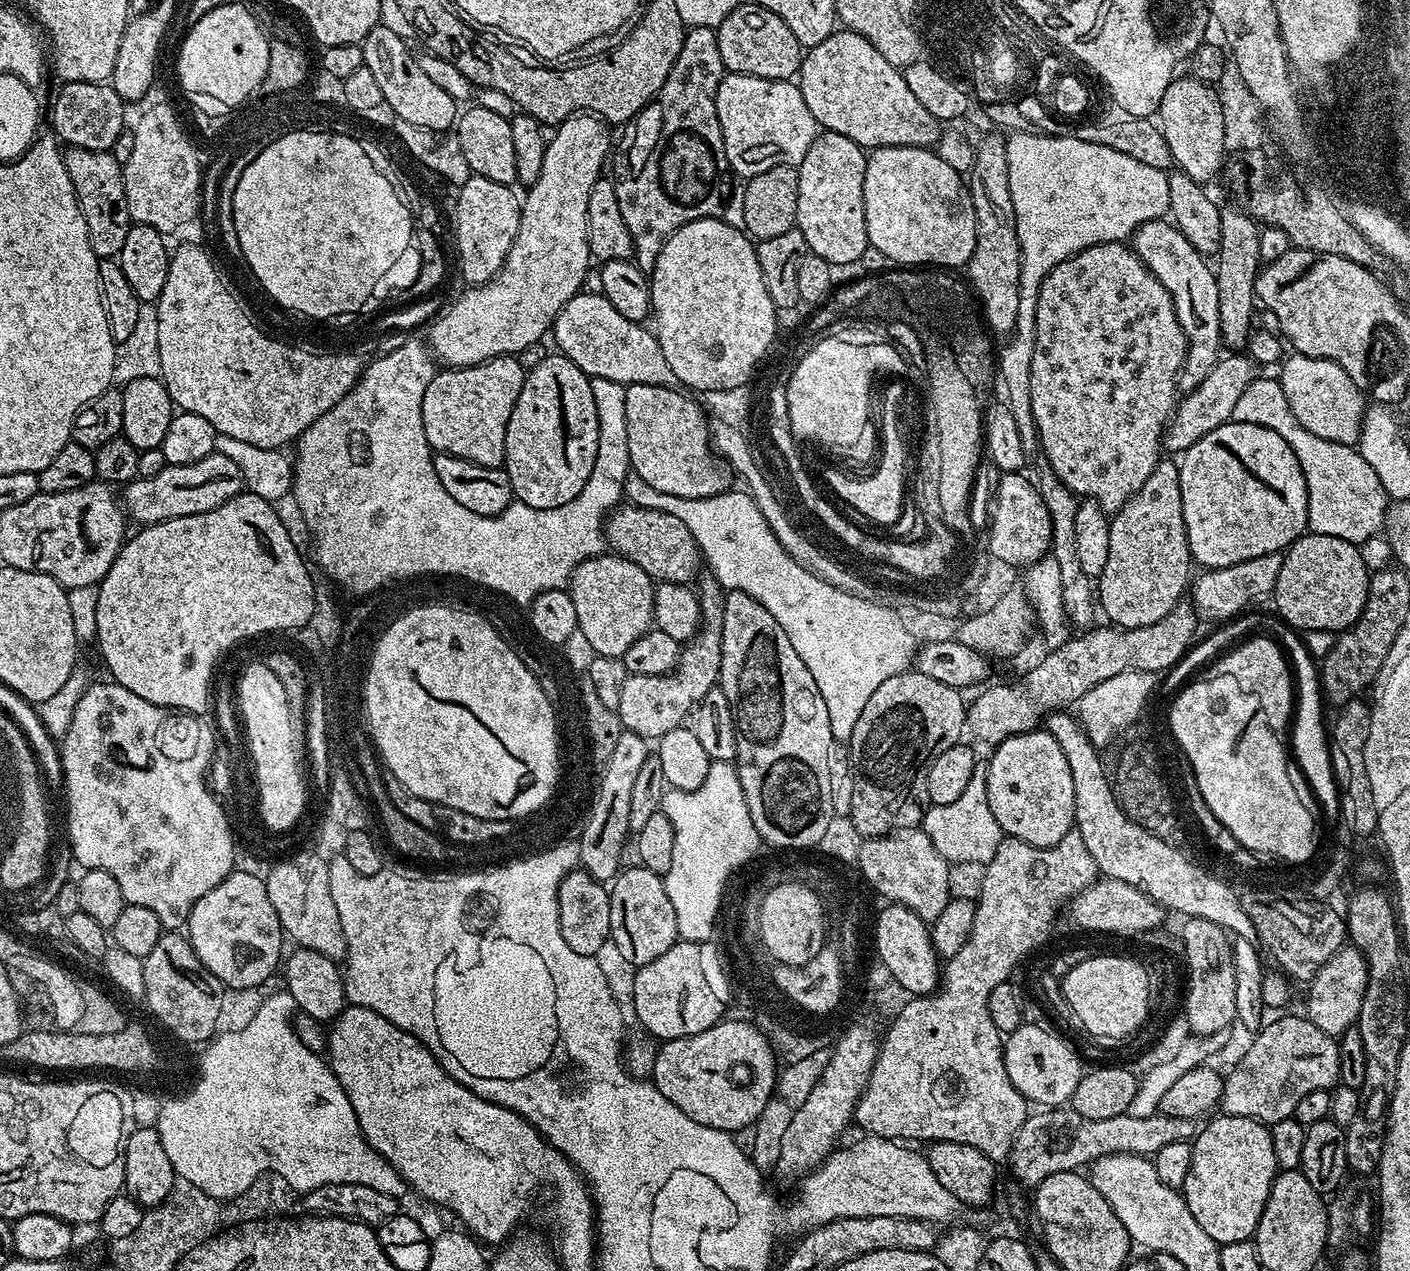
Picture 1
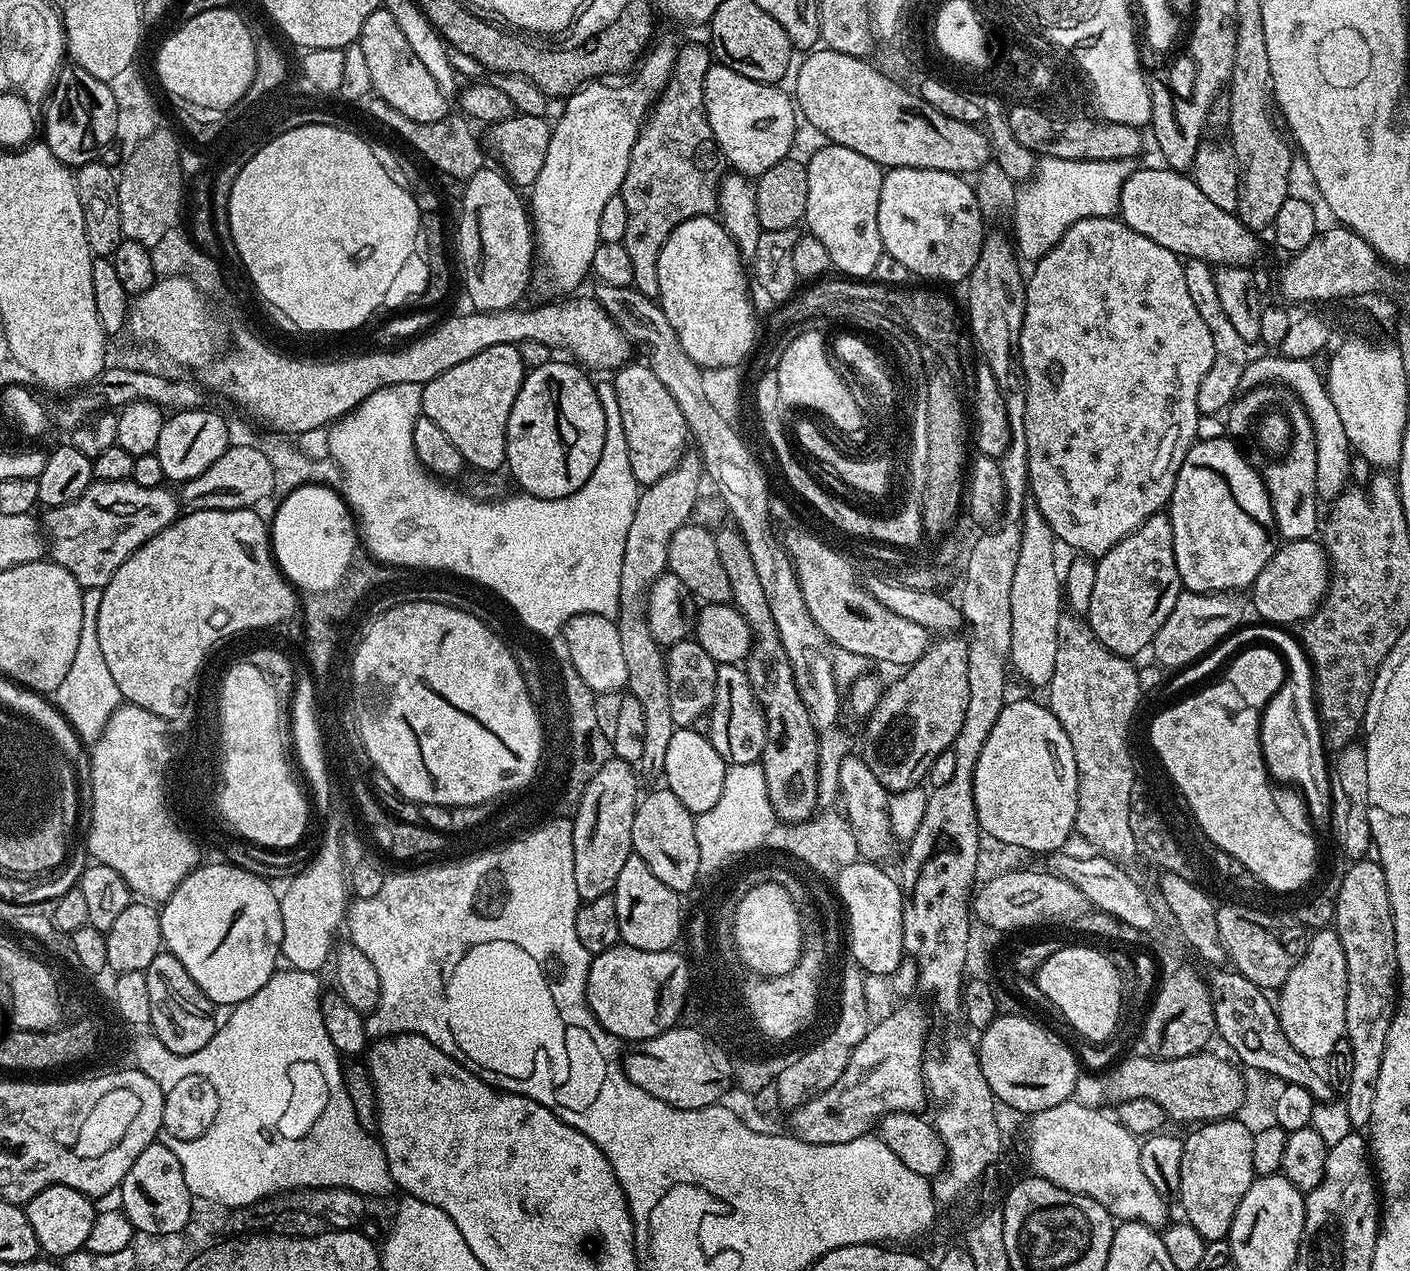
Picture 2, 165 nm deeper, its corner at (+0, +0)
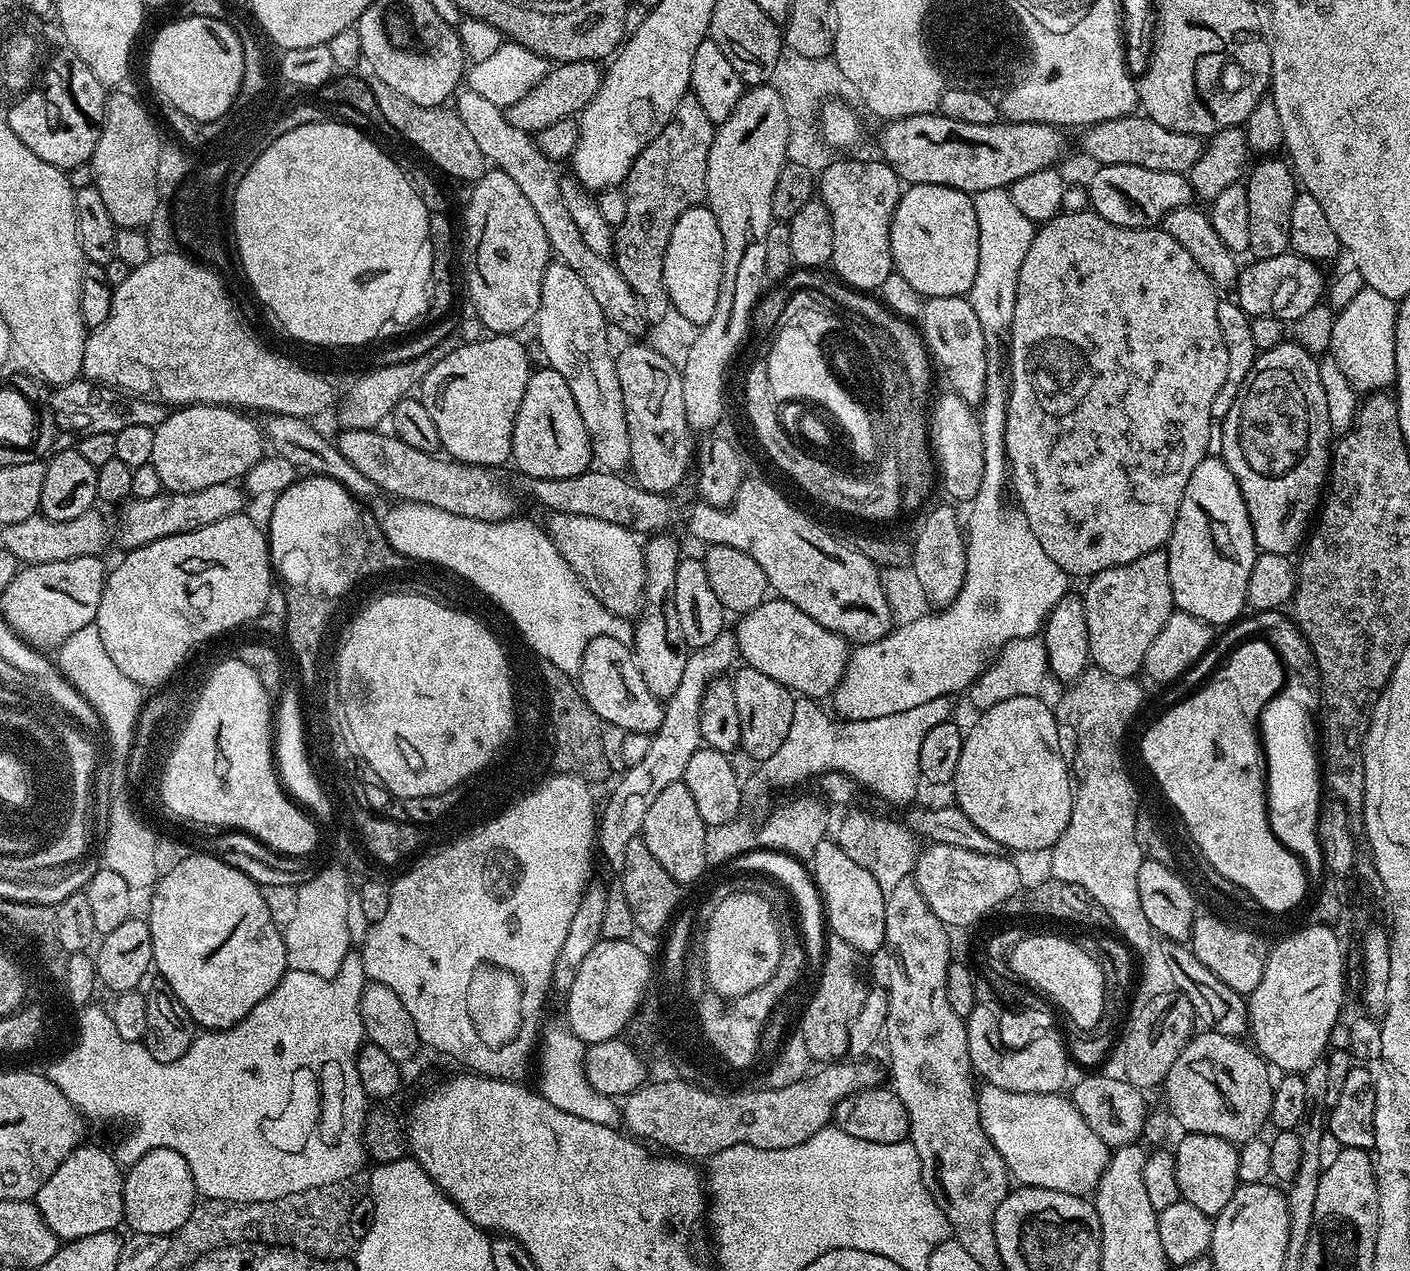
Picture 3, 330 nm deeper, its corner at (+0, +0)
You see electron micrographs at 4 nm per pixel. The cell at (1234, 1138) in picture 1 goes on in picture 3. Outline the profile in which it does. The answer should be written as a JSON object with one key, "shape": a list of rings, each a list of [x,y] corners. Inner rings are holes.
{"shape":[[[1192,1133],[1181,1135],[1174,1147],[1177,1188],[1180,1199],[1202,1210],[1202,1214],[1215,1216],[1226,1210],[1226,1202],[1234,1198],[1240,1184],[1238,1178],[1238,1148],[1235,1143],[1210,1134]]]}

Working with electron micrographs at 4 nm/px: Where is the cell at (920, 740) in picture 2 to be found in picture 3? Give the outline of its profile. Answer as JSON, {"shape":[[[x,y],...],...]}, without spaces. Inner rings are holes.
{"shape":[[[943,502],[924,520],[920,533],[911,541],[912,556],[910,567],[918,576],[926,598],[933,609],[944,608],[954,598],[958,598],[958,590],[962,590],[966,576],[966,536],[962,531],[962,520],[956,517],[951,503]]]}

